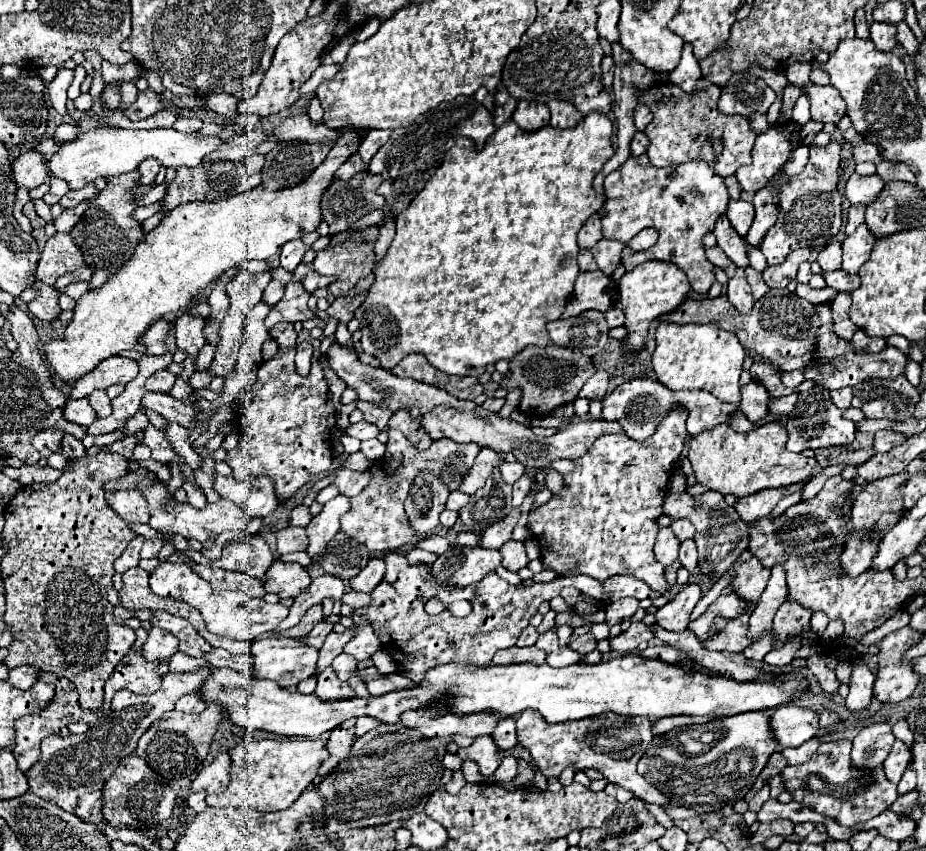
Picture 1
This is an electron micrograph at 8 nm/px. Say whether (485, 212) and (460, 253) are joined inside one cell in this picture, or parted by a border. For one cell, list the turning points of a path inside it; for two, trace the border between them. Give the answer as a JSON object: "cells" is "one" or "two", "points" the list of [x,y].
{"cells":"one","points":[[475,233]]}

